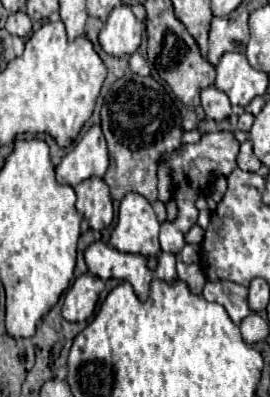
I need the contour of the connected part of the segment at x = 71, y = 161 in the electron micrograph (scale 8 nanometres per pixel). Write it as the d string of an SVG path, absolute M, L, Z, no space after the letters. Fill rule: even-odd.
M92 126L56 166L56 178L62 184L76 186L90 176L104 176L106 168L108 168L108 146L102 128Z

